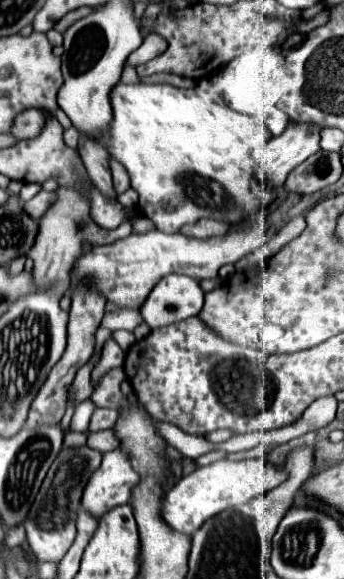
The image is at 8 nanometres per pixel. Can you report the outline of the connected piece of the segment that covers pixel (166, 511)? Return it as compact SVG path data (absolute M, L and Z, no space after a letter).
M221 459L207 467L195 469L191 475L177 481L163 497L161 501L161 519L177 533L193 535L209 517L215 517L217 513L243 505L245 501L251 501L265 491L273 489L275 485L281 485L285 481L285 473L281 467L275 467L267 463L267 459L247 459L247 461L229 461Z

